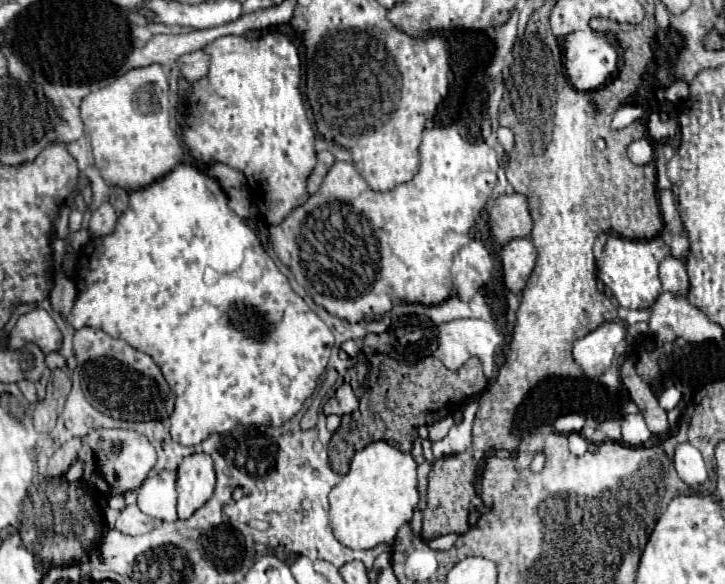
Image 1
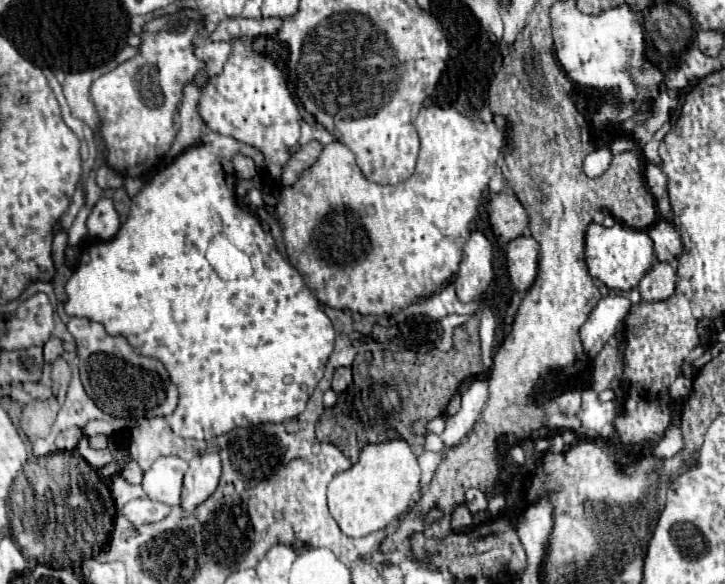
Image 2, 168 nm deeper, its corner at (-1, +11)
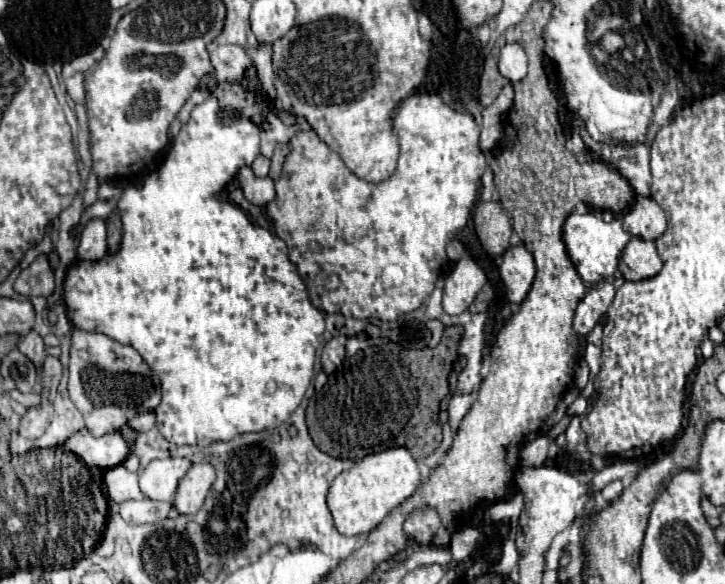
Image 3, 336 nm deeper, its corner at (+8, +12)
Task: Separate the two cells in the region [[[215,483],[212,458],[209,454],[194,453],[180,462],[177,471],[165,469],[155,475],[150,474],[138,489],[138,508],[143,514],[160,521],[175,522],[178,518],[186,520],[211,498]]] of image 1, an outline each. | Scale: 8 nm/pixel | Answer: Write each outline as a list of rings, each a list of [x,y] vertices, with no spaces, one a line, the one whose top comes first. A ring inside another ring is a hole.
[[[209,454],[186,456],[177,468],[177,516],[190,518],[214,493],[216,475]]]
[[[161,470],[149,475],[138,489],[138,508],[143,514],[164,522],[175,522],[177,516],[177,471]]]

